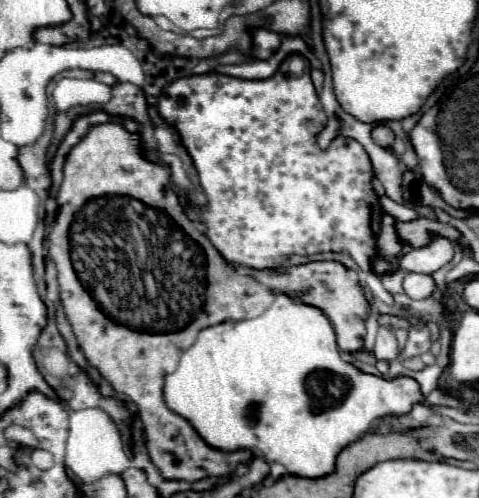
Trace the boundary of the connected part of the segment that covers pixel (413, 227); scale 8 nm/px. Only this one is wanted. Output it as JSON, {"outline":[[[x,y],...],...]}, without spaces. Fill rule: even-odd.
{"outline":[[[416,219],[416,221],[408,221],[408,223],[394,223],[394,229],[396,229],[396,235],[402,237],[402,243],[404,245],[410,245],[410,247],[420,247],[420,245],[426,245],[428,243],[428,233],[444,233],[444,237],[456,241],[460,239],[460,233],[450,227],[448,223],[440,223],[440,221],[430,221],[430,219]]]}

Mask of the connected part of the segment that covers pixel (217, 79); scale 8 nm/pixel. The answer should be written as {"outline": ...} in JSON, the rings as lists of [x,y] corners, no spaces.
{"outline":[[[280,65],[276,75],[264,81],[240,81],[236,77],[228,75],[218,75],[218,73],[208,73],[208,75],[192,75],[184,79],[172,81],[160,95],[158,103],[158,113],[160,117],[172,125],[180,137],[180,145],[188,151],[192,157],[194,169],[198,173],[198,183],[206,195],[206,205],[204,207],[192,207],[188,201],[184,205],[188,219],[200,221],[206,225],[206,237],[210,243],[220,251],[220,255],[232,263],[232,265],[244,265],[250,269],[278,269],[282,267],[290,255],[312,255],[312,253],[326,253],[326,251],[344,251],[355,261],[358,267],[364,271],[370,271],[372,268],[372,259],[376,256],[376,239],[380,231],[380,207],[378,207],[378,195],[372,189],[372,165],[368,153],[362,149],[362,145],[356,139],[350,137],[336,137],[334,143],[322,151],[316,143],[316,135],[324,129],[326,125],[326,115],[322,111],[320,99],[314,91],[312,79],[308,69],[300,77],[292,77],[288,71],[288,65]]]}

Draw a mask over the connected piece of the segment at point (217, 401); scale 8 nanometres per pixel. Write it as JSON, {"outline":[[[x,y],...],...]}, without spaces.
{"outline":[[[276,295],[266,313],[256,319],[226,321],[202,329],[196,343],[182,353],[178,369],[166,377],[164,399],[174,413],[190,421],[210,447],[260,451],[266,463],[282,463],[290,475],[306,479],[330,475],[336,469],[338,453],[368,433],[374,419],[404,415],[414,403],[424,401],[418,383],[410,377],[384,379],[352,367],[338,351],[332,325],[320,309],[288,301],[284,295]]]}

